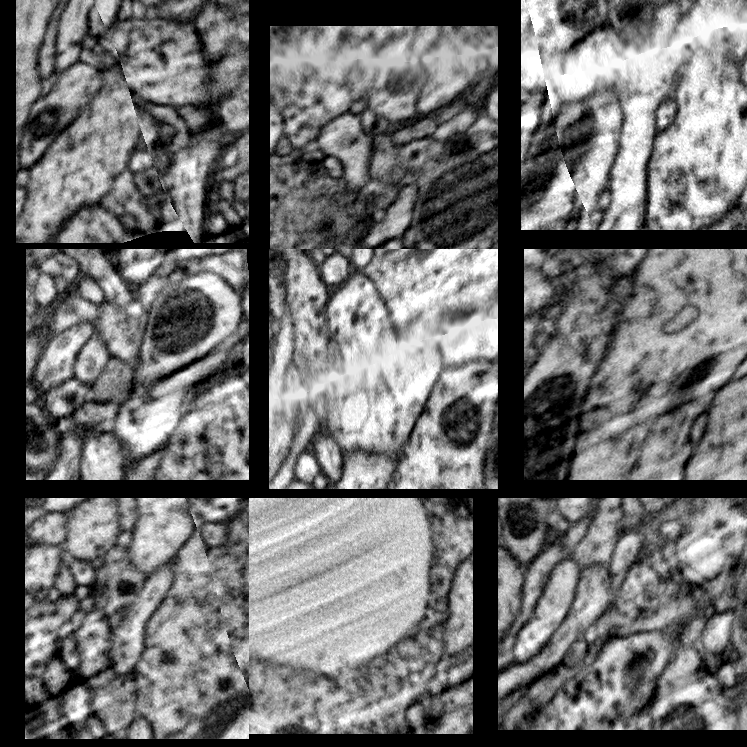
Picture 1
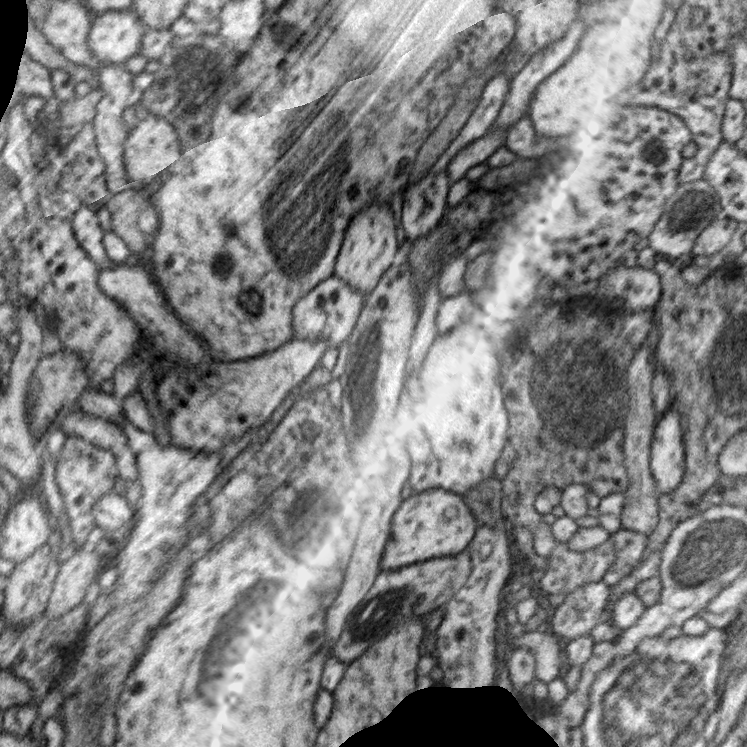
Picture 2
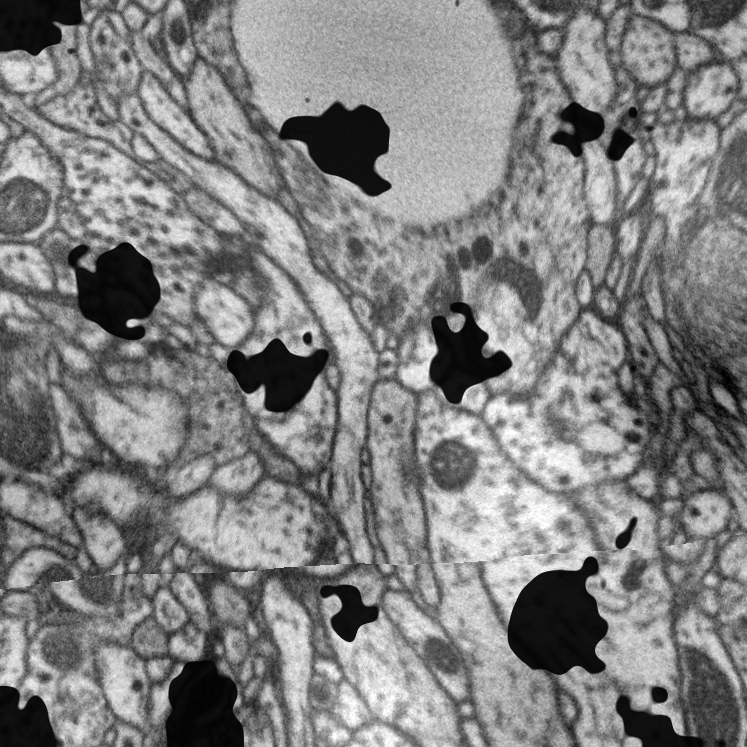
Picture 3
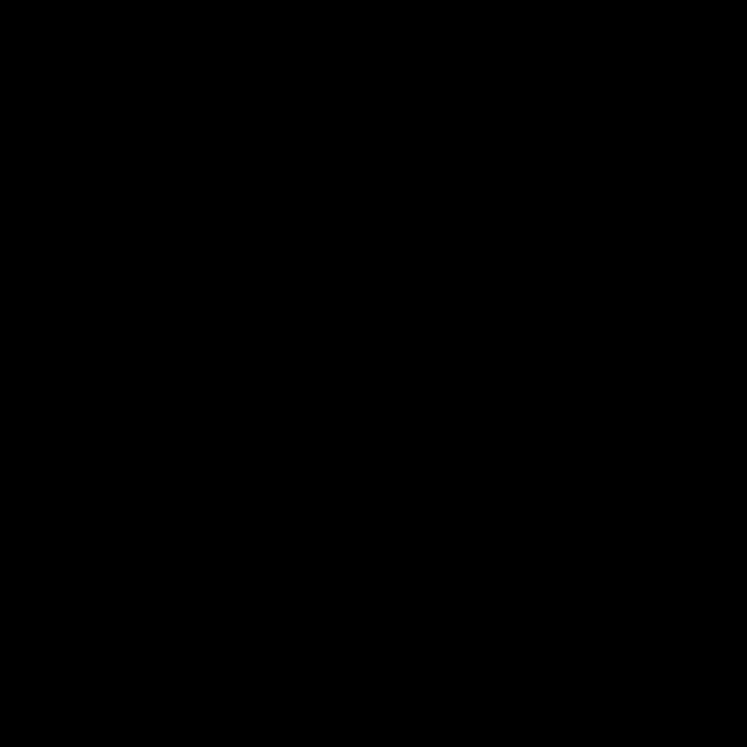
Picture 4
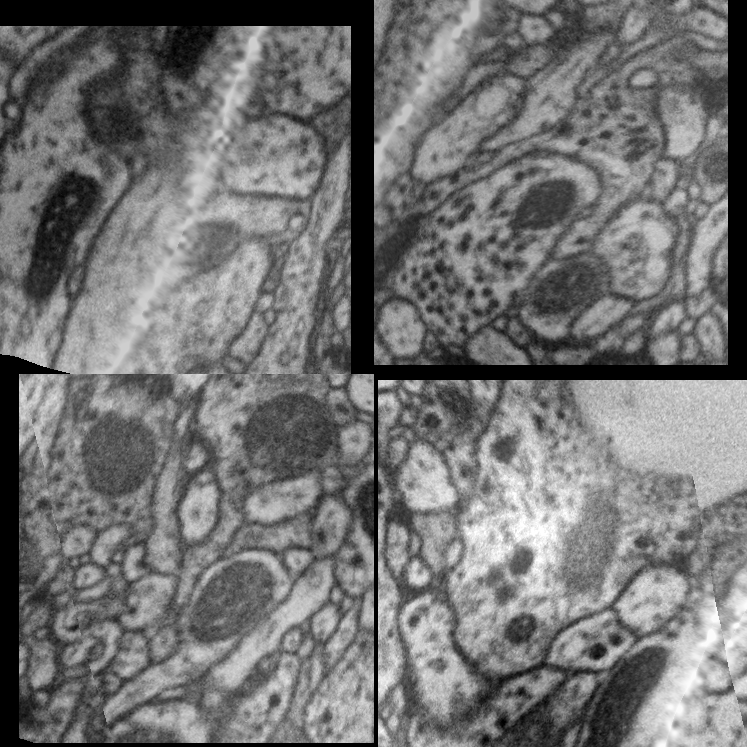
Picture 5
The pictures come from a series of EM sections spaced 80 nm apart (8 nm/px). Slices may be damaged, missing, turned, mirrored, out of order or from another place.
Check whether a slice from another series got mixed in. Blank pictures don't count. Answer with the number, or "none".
none

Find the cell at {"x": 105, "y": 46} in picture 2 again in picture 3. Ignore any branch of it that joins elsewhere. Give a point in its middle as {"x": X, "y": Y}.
{"x": 712, "y": 91}

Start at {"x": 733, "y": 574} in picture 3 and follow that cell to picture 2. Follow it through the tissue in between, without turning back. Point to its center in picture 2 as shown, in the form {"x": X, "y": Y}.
{"x": 77, "y": 572}

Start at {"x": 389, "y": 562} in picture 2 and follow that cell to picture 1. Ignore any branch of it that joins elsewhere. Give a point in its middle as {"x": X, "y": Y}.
{"x": 166, "y": 63}

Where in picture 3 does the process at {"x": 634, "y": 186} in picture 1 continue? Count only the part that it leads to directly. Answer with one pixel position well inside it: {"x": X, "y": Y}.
{"x": 275, "y": 230}

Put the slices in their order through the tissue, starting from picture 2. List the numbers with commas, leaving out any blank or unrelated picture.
2, 5, 1, 3

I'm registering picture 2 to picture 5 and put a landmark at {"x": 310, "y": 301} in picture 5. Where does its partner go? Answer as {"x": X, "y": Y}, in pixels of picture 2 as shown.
{"x": 481, "y": 650}

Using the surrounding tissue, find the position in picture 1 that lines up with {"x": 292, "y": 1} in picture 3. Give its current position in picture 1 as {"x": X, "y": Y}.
{"x": 379, "y": 503}

